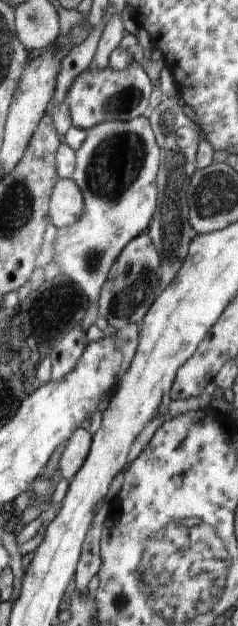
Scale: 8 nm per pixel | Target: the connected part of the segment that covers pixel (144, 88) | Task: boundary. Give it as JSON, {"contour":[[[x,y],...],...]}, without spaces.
{"contour":[[[134,59],[125,70],[108,67],[97,72],[90,69],[83,71],[75,77],[65,101],[70,109],[71,125],[87,130],[101,121],[124,121],[142,116],[148,107],[152,87],[152,81]]]}

